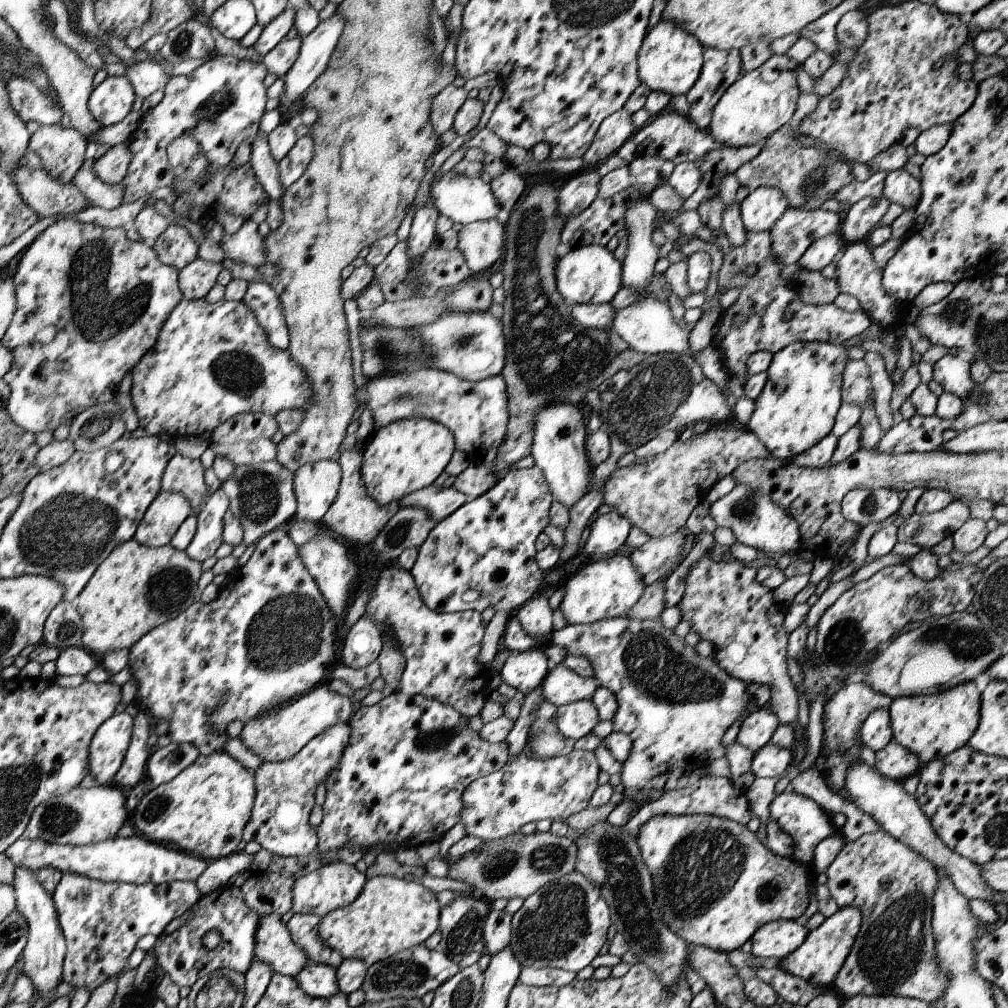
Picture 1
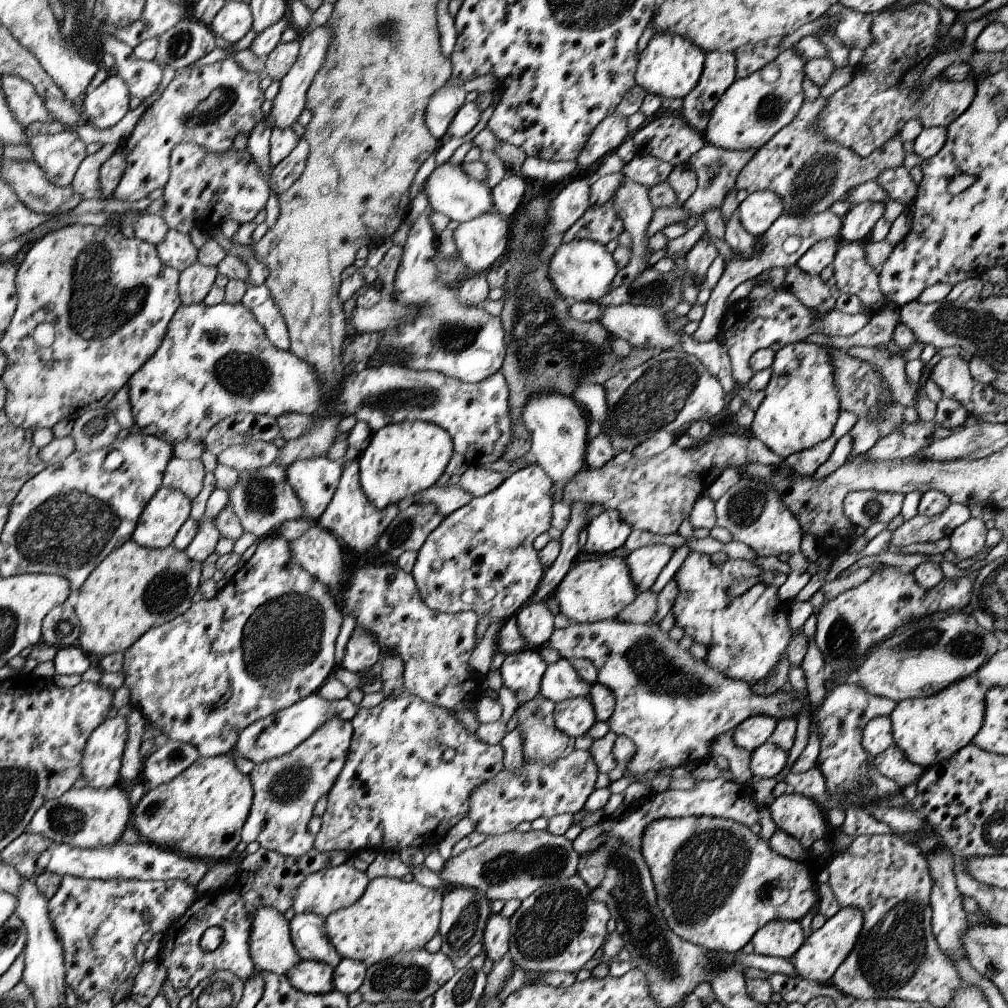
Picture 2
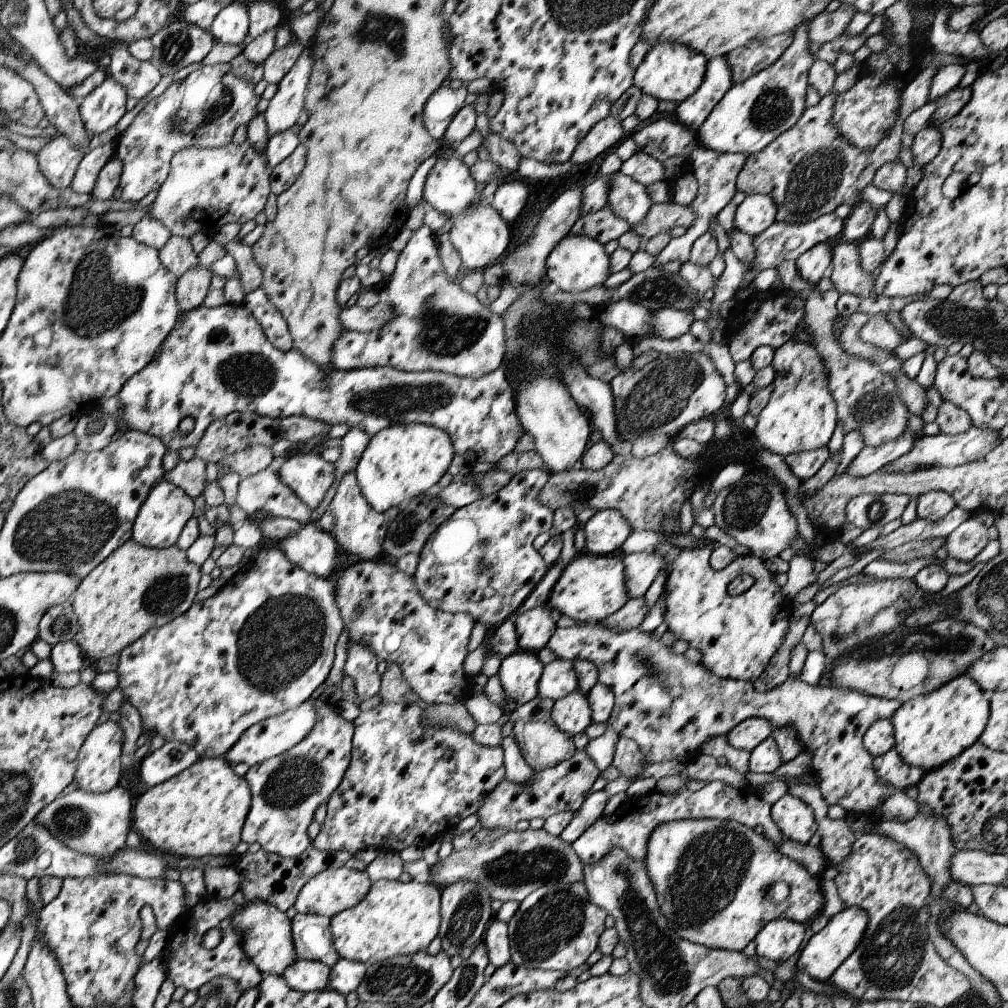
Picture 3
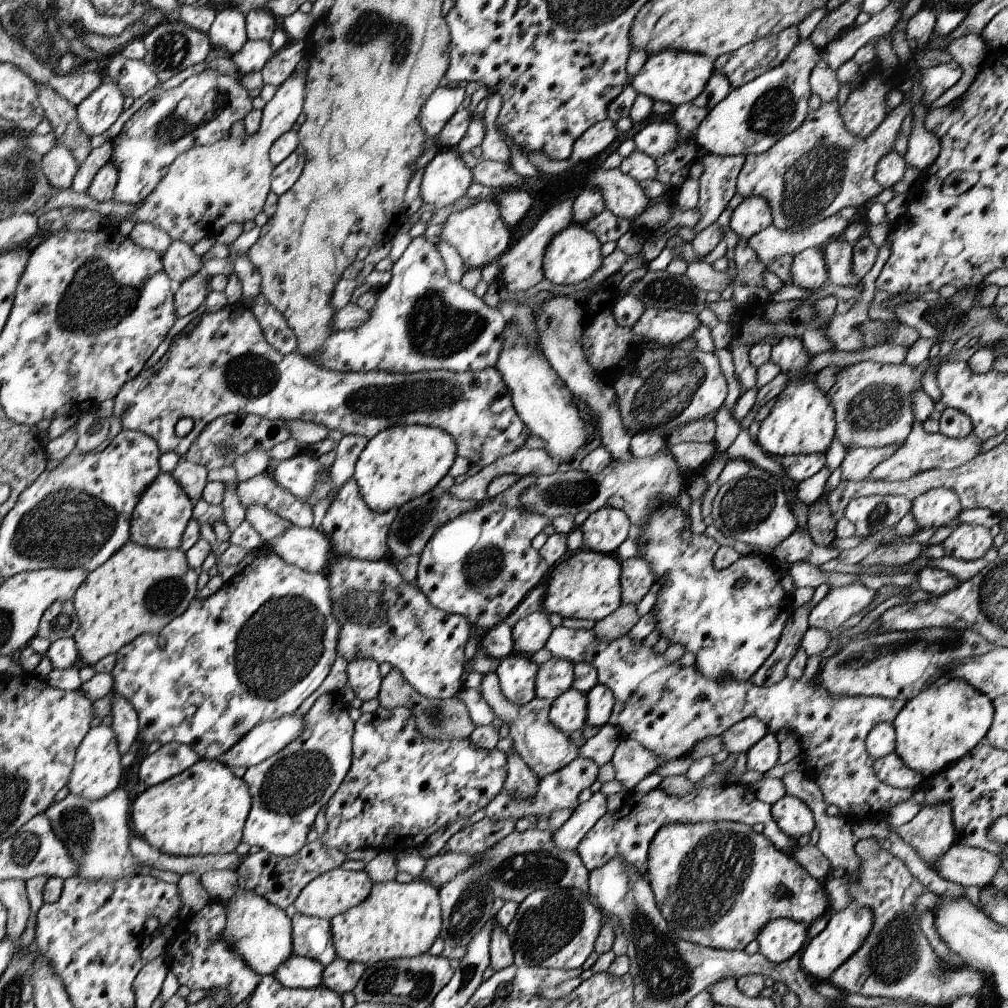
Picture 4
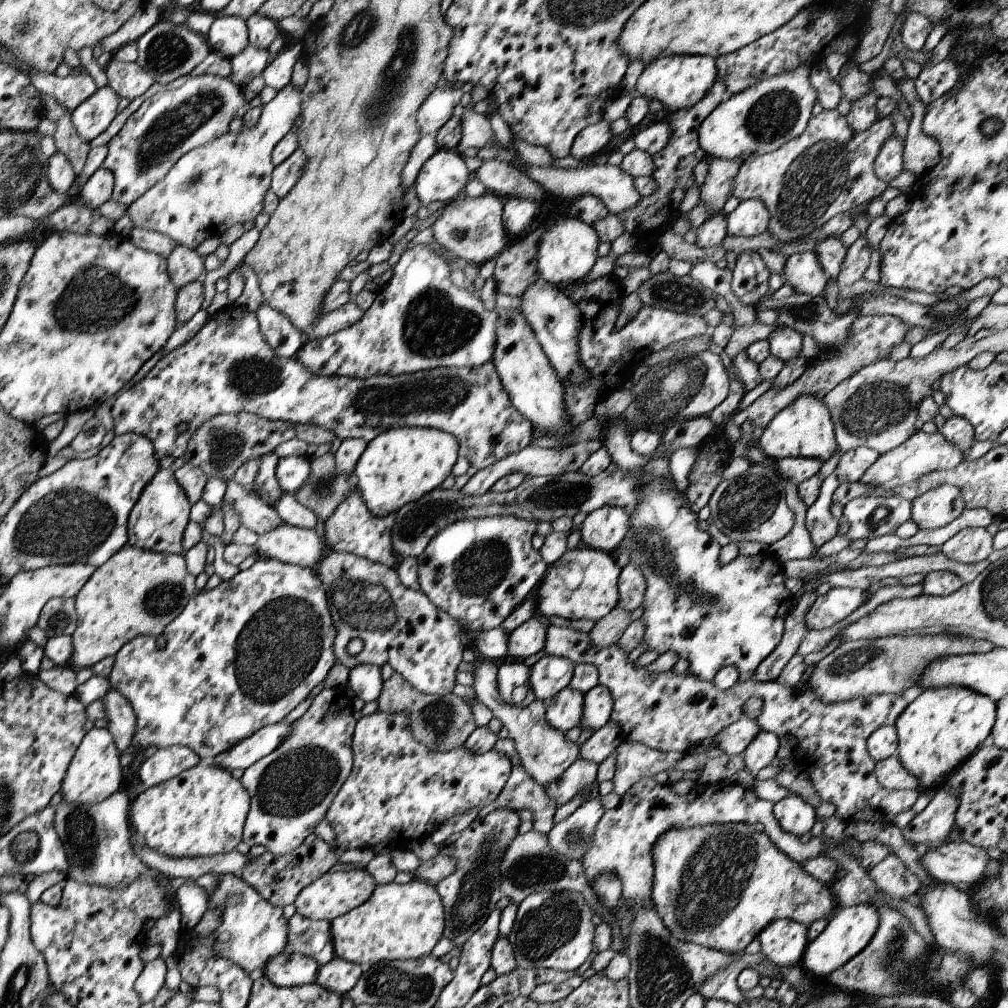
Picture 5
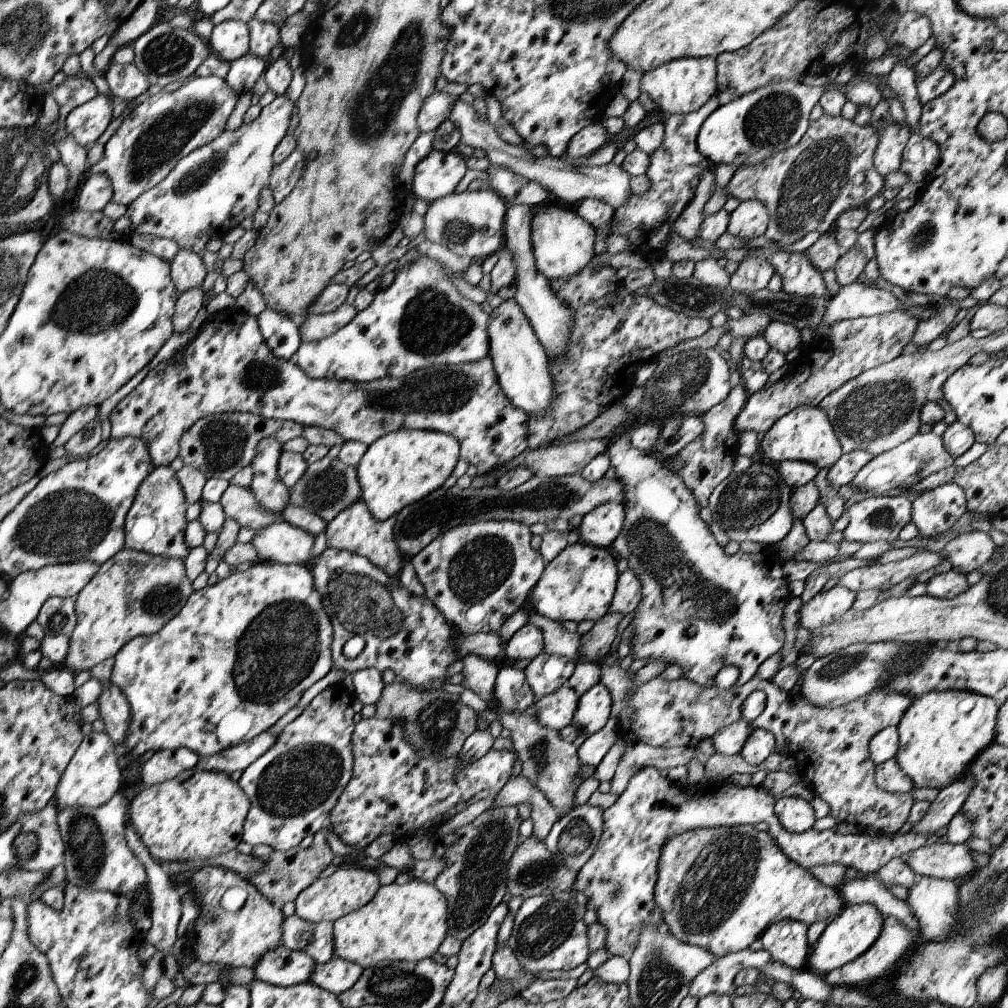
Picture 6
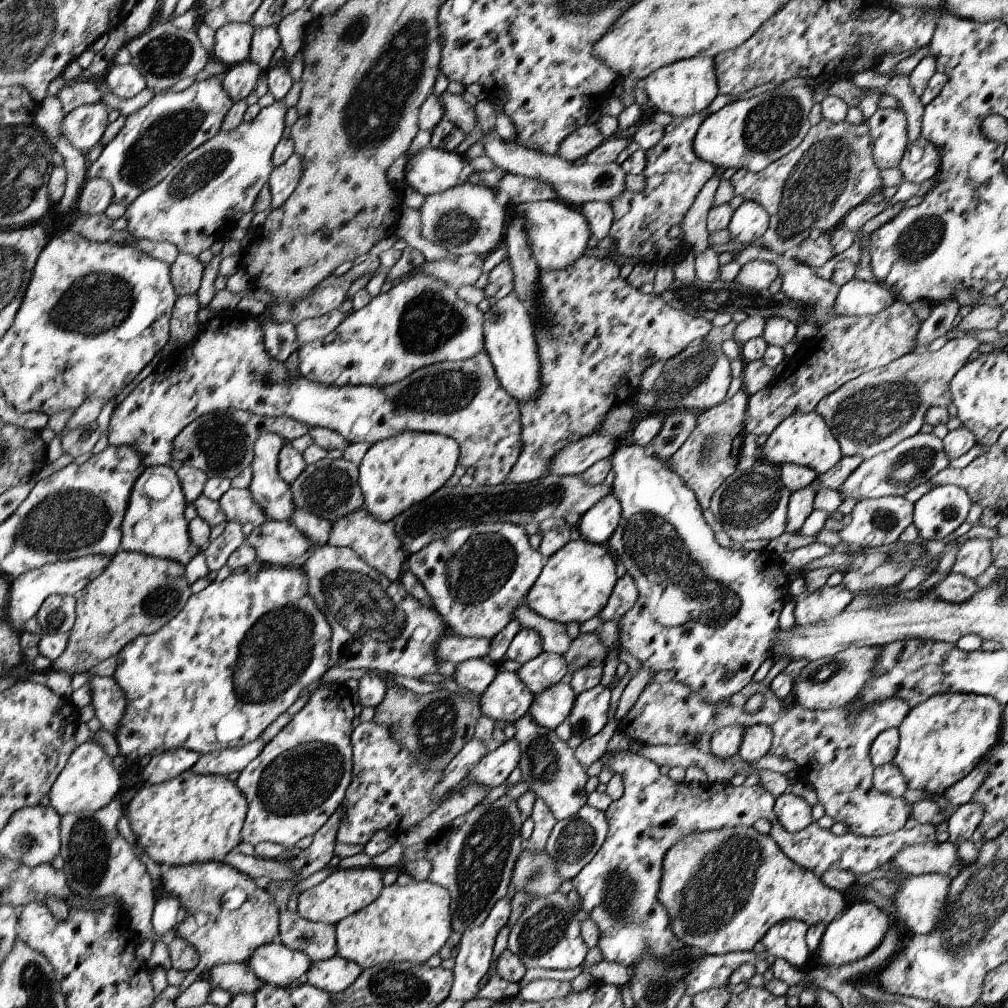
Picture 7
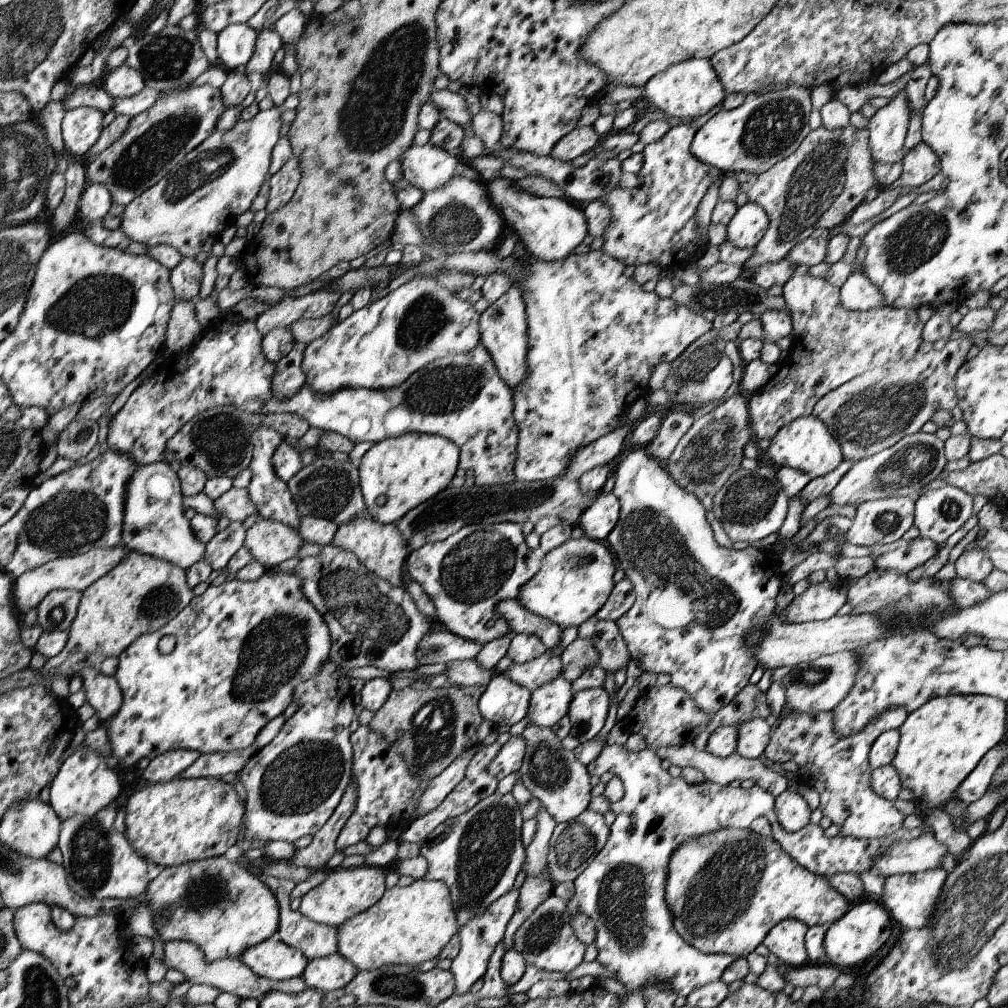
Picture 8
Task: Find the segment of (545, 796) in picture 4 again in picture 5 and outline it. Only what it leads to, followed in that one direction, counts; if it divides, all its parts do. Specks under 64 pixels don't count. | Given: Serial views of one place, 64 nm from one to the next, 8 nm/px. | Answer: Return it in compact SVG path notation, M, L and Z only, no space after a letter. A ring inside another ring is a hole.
M579 758L562 774L560 780L545 788L548 796L558 807L566 804L578 790L596 780L597 768L597 764Z

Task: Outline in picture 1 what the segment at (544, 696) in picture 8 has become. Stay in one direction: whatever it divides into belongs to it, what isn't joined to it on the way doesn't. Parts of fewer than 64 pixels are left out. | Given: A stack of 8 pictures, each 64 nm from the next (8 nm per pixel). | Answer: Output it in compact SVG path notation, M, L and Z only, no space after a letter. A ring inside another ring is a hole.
M591 699L560 705L555 712L555 717L559 732L575 741L592 733L594 726L600 722L597 708Z

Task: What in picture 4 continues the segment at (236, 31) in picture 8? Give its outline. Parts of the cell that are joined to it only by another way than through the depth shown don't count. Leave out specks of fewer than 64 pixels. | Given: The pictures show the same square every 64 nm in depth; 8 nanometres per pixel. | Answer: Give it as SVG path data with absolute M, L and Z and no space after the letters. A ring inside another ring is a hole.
M234 6L220 8L207 32L212 48L237 53L249 40L245 18Z

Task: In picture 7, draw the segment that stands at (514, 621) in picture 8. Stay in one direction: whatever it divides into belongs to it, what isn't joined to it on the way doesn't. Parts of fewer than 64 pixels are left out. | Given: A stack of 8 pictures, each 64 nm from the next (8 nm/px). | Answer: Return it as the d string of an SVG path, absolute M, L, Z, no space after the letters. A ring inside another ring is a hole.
M525 602L516 606L513 619L518 621L521 629L535 630L542 639L543 650L547 653L563 656L572 642L566 633L565 624L536 614Z

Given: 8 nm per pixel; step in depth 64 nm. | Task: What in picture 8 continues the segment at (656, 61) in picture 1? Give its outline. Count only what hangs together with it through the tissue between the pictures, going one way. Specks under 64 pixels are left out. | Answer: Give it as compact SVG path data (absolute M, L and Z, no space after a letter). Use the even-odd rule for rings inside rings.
M693 58L669 66L665 71L650 78L643 89L643 94L649 100L652 108L659 108L668 117L676 116L676 118L681 118L684 121L708 114L727 96L722 81L718 78L709 59Z

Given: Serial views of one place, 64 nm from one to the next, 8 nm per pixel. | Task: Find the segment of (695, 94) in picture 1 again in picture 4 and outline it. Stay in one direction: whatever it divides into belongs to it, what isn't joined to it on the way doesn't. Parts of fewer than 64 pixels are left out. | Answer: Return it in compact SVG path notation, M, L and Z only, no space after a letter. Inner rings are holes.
M714 71L706 88L692 101L679 107L675 107L672 113L674 124L677 126L679 132L679 141L677 142L677 149L672 149L670 152L665 152L658 158L655 158L657 166L658 179L662 184L665 185L664 192L655 199L649 199L646 209L653 207L654 205L668 205L669 207L676 208L677 196L679 195L683 182L690 177L688 175L690 166L699 161L700 158L704 157L706 152L698 148L696 142L696 131L706 115L721 101L726 98L727 94L730 94L732 86L730 86L729 78L726 78L722 73Z

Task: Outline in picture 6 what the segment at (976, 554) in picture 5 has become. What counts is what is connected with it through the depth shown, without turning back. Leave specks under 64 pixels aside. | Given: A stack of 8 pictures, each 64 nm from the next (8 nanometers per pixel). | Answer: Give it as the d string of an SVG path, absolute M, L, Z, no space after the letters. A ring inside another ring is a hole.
M973 530L950 541L942 554L953 564L952 570L967 575L984 566L996 548L988 533Z

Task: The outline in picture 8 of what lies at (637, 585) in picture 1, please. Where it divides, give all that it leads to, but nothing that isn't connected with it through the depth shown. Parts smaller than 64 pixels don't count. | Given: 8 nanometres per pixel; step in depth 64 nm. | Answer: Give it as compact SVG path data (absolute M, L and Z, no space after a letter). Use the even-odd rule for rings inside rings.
M585 534L580 538L570 538L564 544L550 549L542 555L540 570L530 581L526 582L521 592L518 593L517 599L526 610L556 623L560 628L579 627L582 622L594 617L610 598L610 593L615 585L612 576L614 576L617 568L616 560L614 560L606 541L594 540Z

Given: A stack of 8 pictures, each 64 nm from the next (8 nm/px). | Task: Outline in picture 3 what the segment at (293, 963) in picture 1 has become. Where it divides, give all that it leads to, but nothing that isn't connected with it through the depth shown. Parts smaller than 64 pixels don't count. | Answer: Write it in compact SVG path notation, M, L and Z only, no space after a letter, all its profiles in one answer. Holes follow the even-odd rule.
M258 899L238 903L238 908L232 915L233 929L241 935L242 946L248 958L256 968L265 975L281 975L297 960L295 944L292 944L293 928L285 911L281 911L274 904Z

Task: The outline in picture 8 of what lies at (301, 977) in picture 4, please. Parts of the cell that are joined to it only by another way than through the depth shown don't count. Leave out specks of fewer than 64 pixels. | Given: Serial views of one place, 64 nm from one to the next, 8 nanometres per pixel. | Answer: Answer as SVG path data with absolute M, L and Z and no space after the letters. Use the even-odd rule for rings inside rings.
M276 937L246 949L240 960L258 976L277 981L300 977L308 962L300 950Z

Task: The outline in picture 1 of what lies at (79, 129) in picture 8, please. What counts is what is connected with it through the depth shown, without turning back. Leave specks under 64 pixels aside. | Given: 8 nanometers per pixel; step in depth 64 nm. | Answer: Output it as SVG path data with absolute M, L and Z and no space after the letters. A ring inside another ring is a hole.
M108 76L98 86L94 86L89 96L88 108L102 127L116 125L117 122L126 118L128 113L132 112L134 91L133 83L126 76Z

